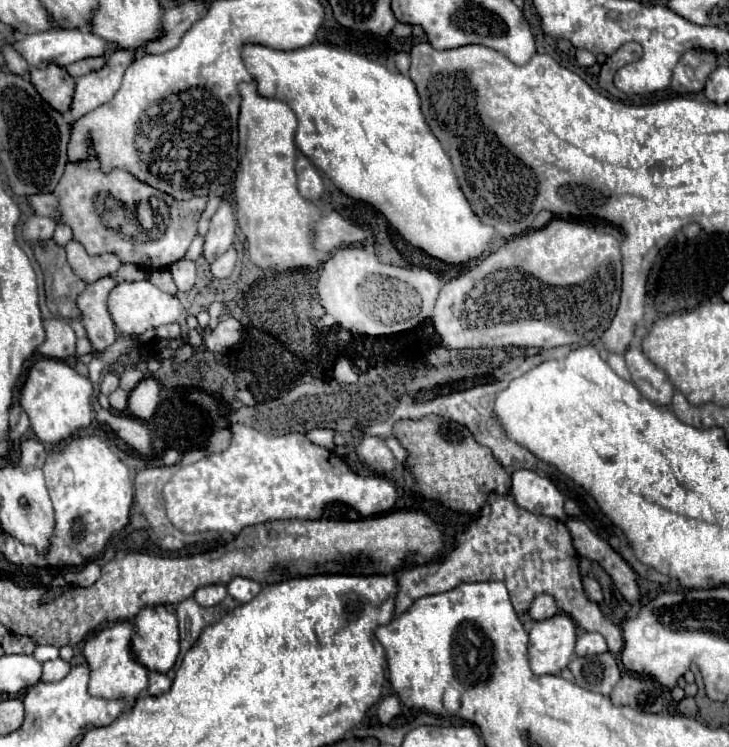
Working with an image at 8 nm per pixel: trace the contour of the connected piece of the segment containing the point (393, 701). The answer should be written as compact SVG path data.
M389 695L379 703L377 717L381 723L389 723L391 719L395 719L399 715L399 711L401 711L401 701L395 695Z

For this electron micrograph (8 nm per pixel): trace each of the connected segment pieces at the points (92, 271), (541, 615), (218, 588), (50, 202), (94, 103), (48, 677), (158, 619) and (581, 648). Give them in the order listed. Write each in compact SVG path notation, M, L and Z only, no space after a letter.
M71 239L65 245L67 261L71 263L73 271L85 281L95 283L97 279L103 279L107 275L115 275L119 267L123 265L121 259L115 253L103 253L103 255L87 255L83 245L75 239Z
M539 595L533 599L529 615L533 621L541 621L541 619L549 619L557 613L557 605L555 599L551 595Z
M207 585L207 587L201 587L195 591L195 601L203 607L213 607L217 603L223 601L223 597L227 595L227 589L225 585Z
M49 193L49 195L33 195L29 197L31 199L31 205L35 209L37 215L43 215L43 217L51 217L51 219L59 219L59 199Z
M117 49L101 69L91 71L89 75L77 79L71 117L79 119L89 111L97 109L99 105L107 103L109 99L113 99L113 95L119 91L125 69L133 63L133 59L135 51Z
M63 659L43 663L43 681L61 681L71 671L71 663Z
M155 605L155 607L143 607L135 619L133 625L137 627L137 635L133 635L133 651L137 651L137 659L149 667L149 671L169 671L173 669L177 655L179 655L179 621L171 607L167 605Z
M581 633L577 637L577 645L575 645L575 655L585 657L585 655L601 655L607 651L607 643L601 635L597 633Z

